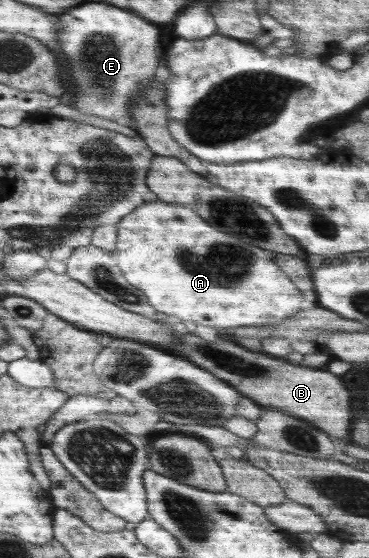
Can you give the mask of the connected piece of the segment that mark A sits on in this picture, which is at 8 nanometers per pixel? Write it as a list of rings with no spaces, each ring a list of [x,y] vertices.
[[[161,200],[146,203],[116,223],[116,228],[117,243],[112,254],[123,277],[147,295],[157,311],[181,319],[181,323],[192,321],[205,327],[235,329],[279,323],[304,309],[303,295],[290,277],[277,267],[272,252],[243,243],[230,233],[220,232],[189,206]]]

